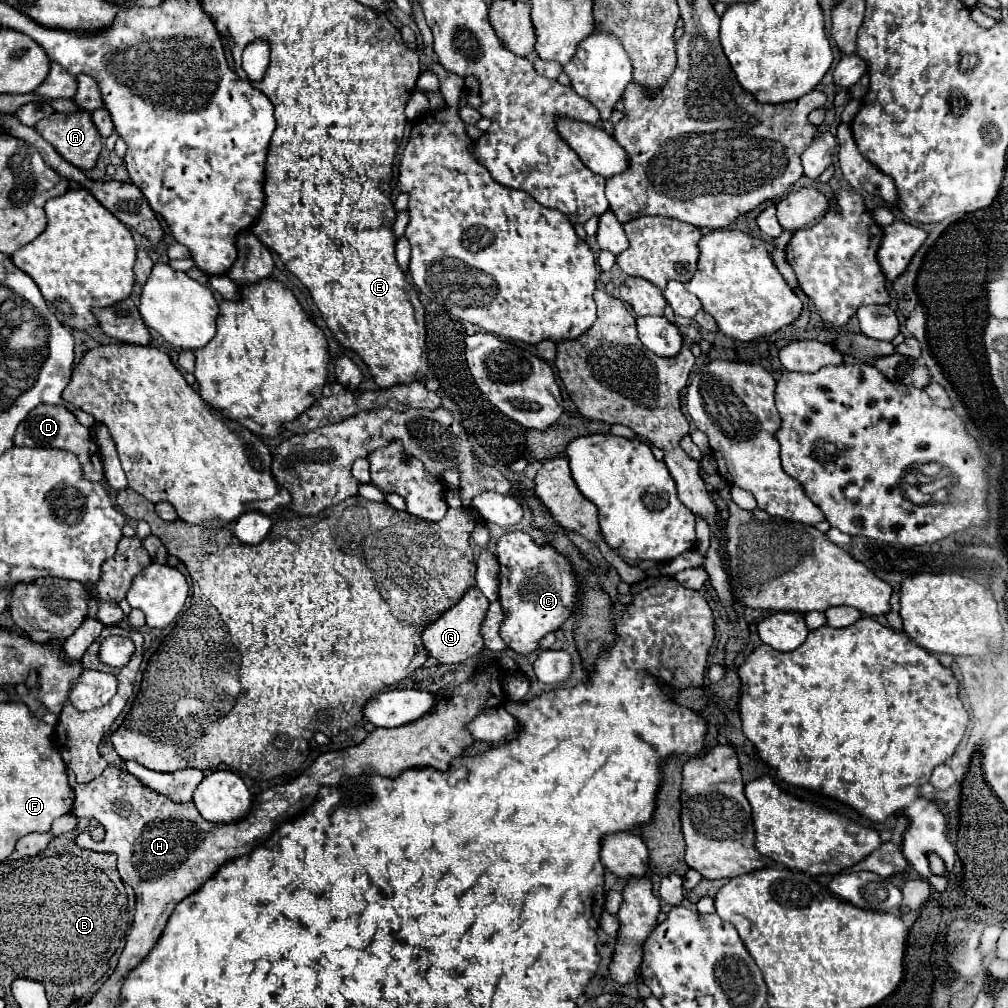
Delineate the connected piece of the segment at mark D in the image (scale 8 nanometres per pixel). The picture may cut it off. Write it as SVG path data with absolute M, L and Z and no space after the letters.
M48 404L36 406L36 408L26 416L26 420L22 420L22 422L18 424L18 430L16 430L16 436L14 436L14 446L60 448L60 450L68 450L68 452L76 454L76 458L80 460L80 466L82 466L82 472L84 472L84 478L86 478L86 480L92 480L92 482L96 482L96 484L104 484L104 488L108 488L108 492L112 490L110 484L106 484L106 480L104 480L104 468L102 468L100 452L98 452L96 442L92 440L90 430L84 428L84 426L76 420L76 416L74 416L64 404L58 404L58 406L48 406Z

